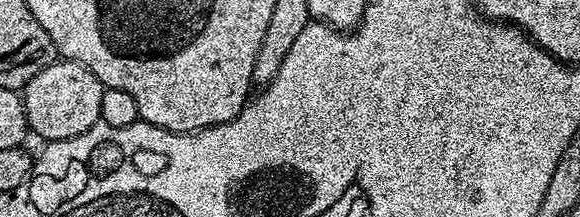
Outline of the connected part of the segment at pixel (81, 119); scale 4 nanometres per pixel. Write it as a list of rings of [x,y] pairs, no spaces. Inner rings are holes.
[[[58,58],[47,70],[39,70],[23,89],[25,113],[30,133],[42,136],[42,141],[70,140],[99,123],[105,85],[83,66],[74,60]]]

